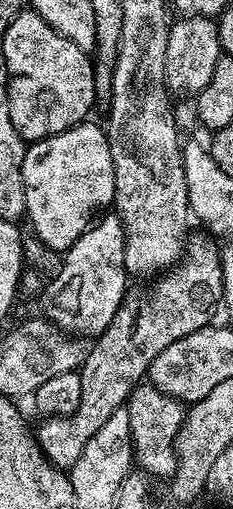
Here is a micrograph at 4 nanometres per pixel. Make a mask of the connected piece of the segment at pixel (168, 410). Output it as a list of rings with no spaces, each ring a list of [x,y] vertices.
[[[143,383],[130,393],[126,408],[129,411],[129,429],[133,437],[135,464],[151,478],[173,477],[175,467],[178,466],[178,457],[174,451],[175,437],[185,417],[183,404],[174,397],[164,395],[153,385]]]

